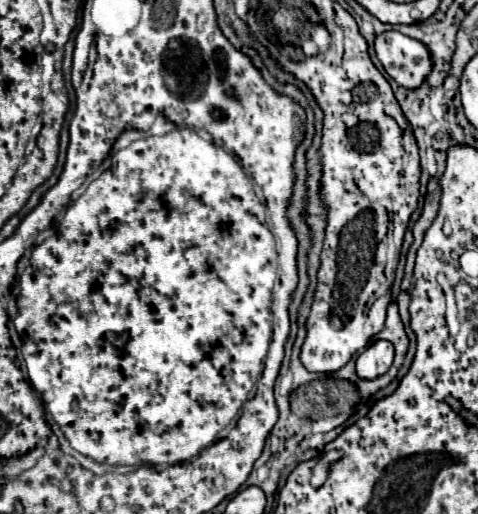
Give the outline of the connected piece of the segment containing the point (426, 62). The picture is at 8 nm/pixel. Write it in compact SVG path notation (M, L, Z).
M394 30L380 34L374 50L388 76L404 88L418 88L432 68L432 58L426 46Z

